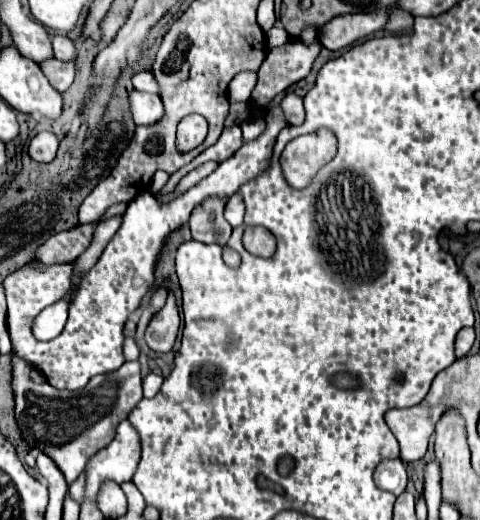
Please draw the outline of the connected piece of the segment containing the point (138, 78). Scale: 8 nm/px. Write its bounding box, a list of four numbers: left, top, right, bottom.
[132,70,158,94]

